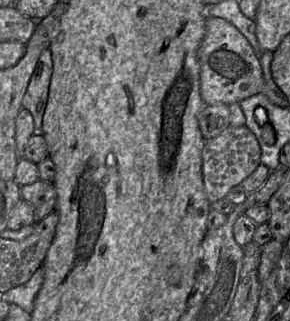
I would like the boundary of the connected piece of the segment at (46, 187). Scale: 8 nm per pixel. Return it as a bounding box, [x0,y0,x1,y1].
[20,179,56,222]

